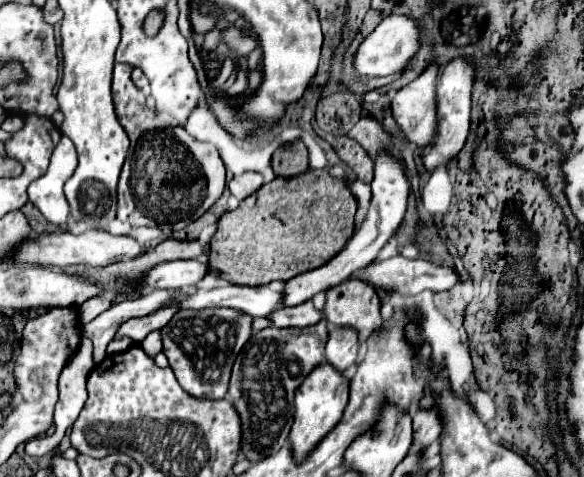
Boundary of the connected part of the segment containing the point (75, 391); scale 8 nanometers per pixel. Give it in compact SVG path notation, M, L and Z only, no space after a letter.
M83 337L73 359L67 363L67 367L63 369L63 373L59 377L59 401L55 405L55 433L49 439L43 437L41 441L29 441L25 445L27 455L43 457L45 453L49 453L53 447L59 445L65 431L79 417L79 413L87 401L85 377L95 367L95 363L91 359L91 351L93 351L91 341Z

